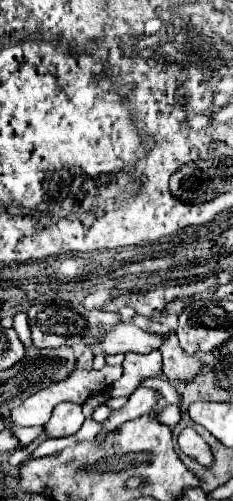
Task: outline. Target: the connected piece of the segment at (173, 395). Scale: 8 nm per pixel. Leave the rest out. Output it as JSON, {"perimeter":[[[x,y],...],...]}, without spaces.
{"perimeter":[[[152,378],[152,380],[146,380],[144,386],[146,386],[146,388],[158,388],[158,392],[160,392],[170,404],[182,406],[182,394],[180,394],[180,390],[178,390],[174,384],[170,384],[168,380],[164,380],[164,378]]]}

